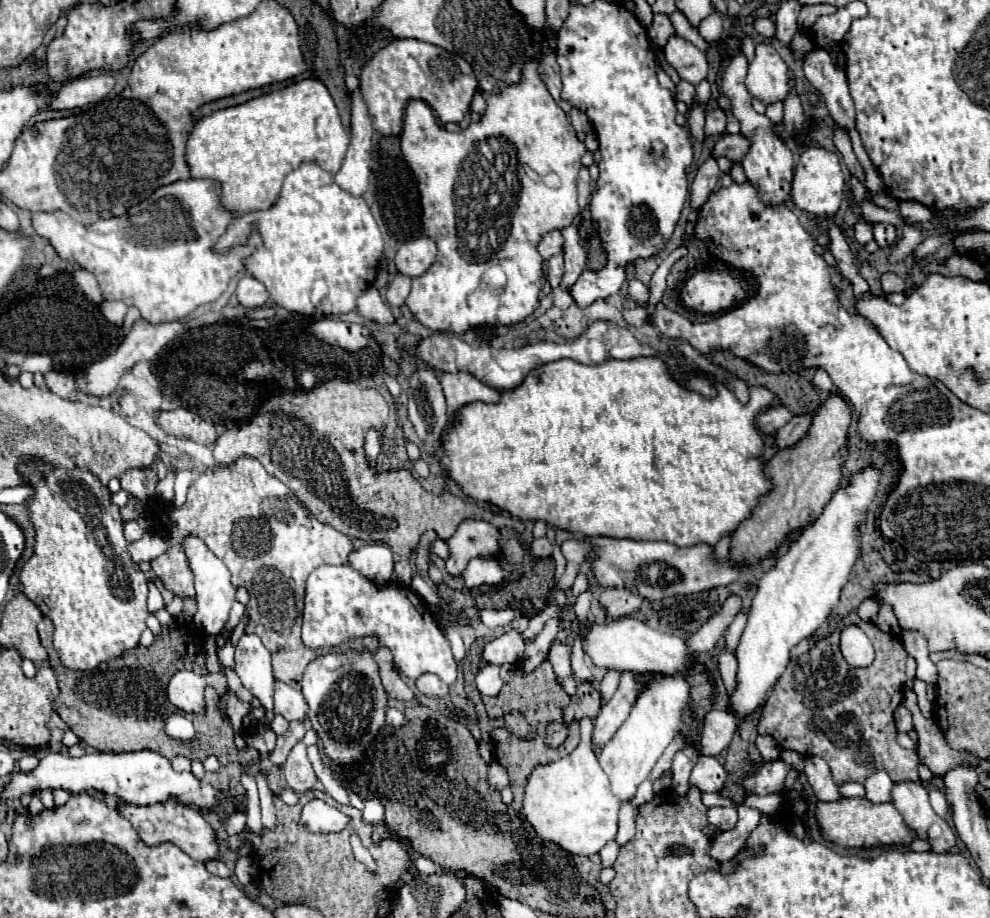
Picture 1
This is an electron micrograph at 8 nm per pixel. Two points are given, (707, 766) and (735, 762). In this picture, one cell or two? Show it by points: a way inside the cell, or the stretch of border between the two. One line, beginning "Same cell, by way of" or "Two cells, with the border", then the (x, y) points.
Two cells, with the border (719, 793), (720, 791), (724, 790), (725, 782), (728, 778), (728, 771), (726, 771), (725, 765)

